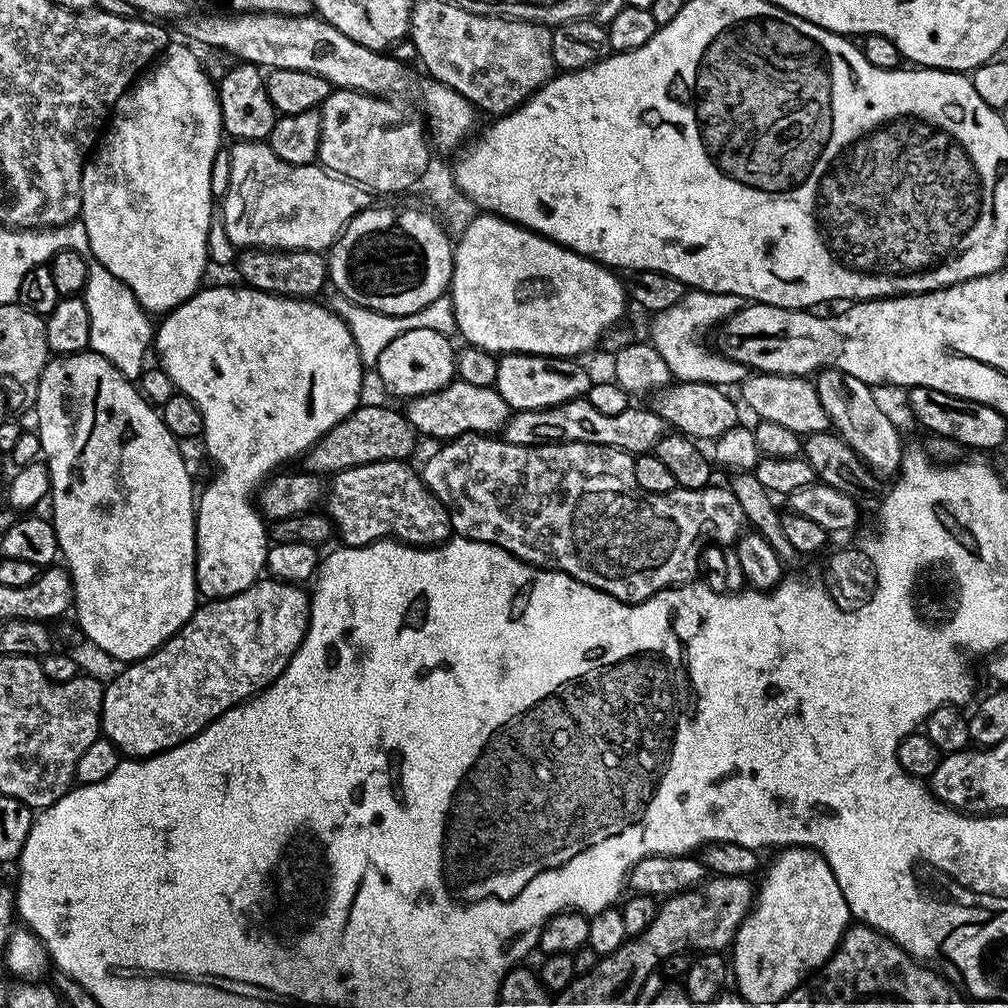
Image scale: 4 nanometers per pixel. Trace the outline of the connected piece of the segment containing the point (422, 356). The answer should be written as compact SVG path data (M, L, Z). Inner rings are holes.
M415 328L406 330L378 358L374 366L374 372L380 375L380 380L396 396L411 398L430 394L434 390L442 390L446 385L451 384L456 376L456 352L445 333L438 330L426 330Z

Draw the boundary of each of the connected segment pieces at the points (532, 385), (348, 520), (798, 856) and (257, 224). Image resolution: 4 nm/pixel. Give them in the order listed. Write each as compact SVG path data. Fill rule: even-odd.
M510 352L498 359L498 374L494 387L496 393L508 403L509 409L517 412L558 406L587 397L591 390L594 377L580 363L576 358L531 356L525 352Z
M383 460L382 462L374 462L373 464L363 464L362 466L354 466L353 468L347 468L341 472L335 473L331 477L330 487L326 492L326 507L327 515L332 518L332 526L337 537L341 536L343 543L349 548L361 548L364 544L372 544L376 540L387 540L393 536L395 539L413 546L435 546L437 544L444 543L445 540L449 539L453 535L452 523L448 517L448 511L446 506L442 506L442 502L438 502L438 498L433 492L428 490L425 486L421 473L416 472L412 468L407 468L409 465L402 460Z
M782 848L763 869L764 877L754 892L754 903L748 911L748 917L741 922L736 931L736 938L730 945L730 972L739 995L752 1003L775 1005L783 996L799 988L809 979L810 974L824 967L826 961L834 955L841 938L850 927L848 903L842 894L842 886L838 886L838 878L834 870L826 862L820 852L812 848Z
M236 140L229 151L229 190L223 196L224 232L236 250L246 248L305 248L311 252L324 252L336 243L344 227L362 210L370 207L369 189L355 184L345 176L328 171L319 163L296 165L276 156L268 142Z

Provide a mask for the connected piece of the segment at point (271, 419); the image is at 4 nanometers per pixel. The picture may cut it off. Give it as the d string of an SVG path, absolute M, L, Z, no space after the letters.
M239 286L240 288L208 288L201 287L186 302L182 302L173 312L167 313L164 320L154 332L154 352L160 355L158 361L162 368L172 380L173 385L183 395L188 396L202 410L202 422L204 423L204 434L202 443L208 451L208 456L220 467L220 473L208 484L208 489L198 496L198 507L196 510L196 586L199 595L204 598L219 598L221 596L233 596L261 579L266 568L268 559L268 546L270 543L270 532L266 527L266 521L260 515L257 505L254 503L254 493L260 485L273 475L287 460L303 457L304 453L326 435L331 428L342 418L355 410L361 403L360 383L364 380L365 369L360 362L358 346L341 316L336 315L331 307L324 308L312 298L293 298L290 296L272 296L269 292L260 292L256 288Z

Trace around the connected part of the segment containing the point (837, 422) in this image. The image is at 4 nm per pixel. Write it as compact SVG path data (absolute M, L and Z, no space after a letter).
M821 368L815 373L814 383L818 398L826 410L831 427L854 449L865 464L881 477L895 477L901 471L905 449L900 448L900 432L896 424L884 413L876 401L873 389L854 374L846 374L837 368Z

